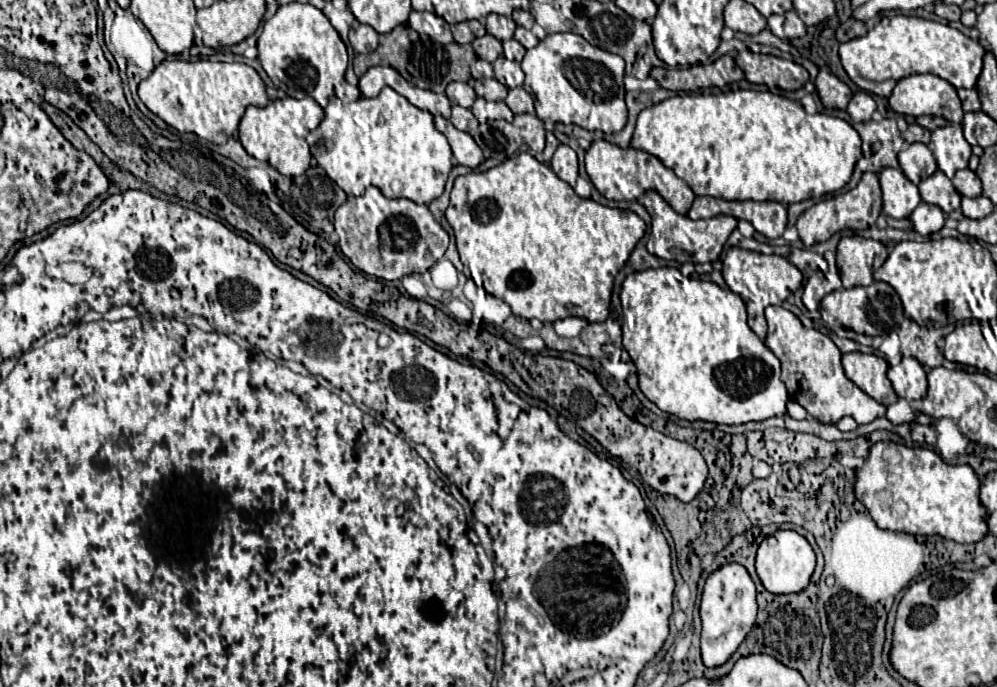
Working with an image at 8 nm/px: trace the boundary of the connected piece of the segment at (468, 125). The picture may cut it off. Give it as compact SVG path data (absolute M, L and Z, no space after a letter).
M452 106L452 118L450 118L450 122L458 130L464 130L464 132L472 132L478 126L478 120L474 118L474 114L468 108L462 108L462 106Z

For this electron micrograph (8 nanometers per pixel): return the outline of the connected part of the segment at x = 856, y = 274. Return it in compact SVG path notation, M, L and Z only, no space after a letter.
M846 236L836 250L836 263L842 286L868 286L874 282L874 270L878 270L888 258L886 246L878 240L862 236Z

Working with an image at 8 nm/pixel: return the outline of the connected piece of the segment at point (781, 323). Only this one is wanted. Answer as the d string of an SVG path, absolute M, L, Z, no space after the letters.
M782 306L766 308L768 334L764 344L776 354L782 364L782 382L788 388L792 400L796 400L812 418L822 424L836 424L844 416L852 416L858 424L868 424L886 414L886 406L878 404L852 380L846 378L840 364L838 346L822 332L804 328L802 322Z

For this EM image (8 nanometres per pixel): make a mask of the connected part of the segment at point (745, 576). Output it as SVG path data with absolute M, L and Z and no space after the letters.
M730 562L720 566L706 578L700 602L700 618L702 660L706 666L720 666L736 652L756 620L756 586L744 566Z

